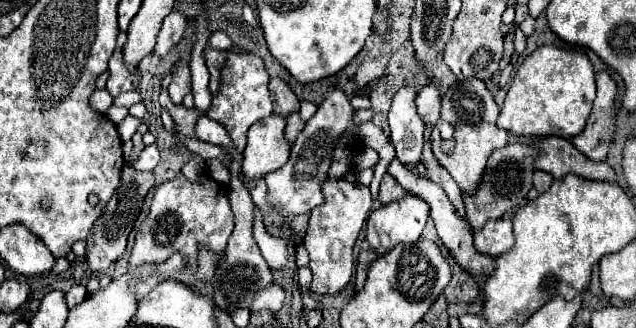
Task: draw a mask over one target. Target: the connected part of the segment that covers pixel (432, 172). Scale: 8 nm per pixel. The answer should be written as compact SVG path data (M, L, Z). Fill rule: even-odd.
M425 142L425 146L423 146L421 162L423 162L423 166L427 168L427 178L431 178L433 182L437 182L437 184L445 190L445 194L447 194L449 202L453 202L453 204L455 204L457 214L459 214L459 216L467 222L465 206L463 206L463 198L461 198L461 190L459 190L457 182L451 178L451 174L449 174L449 172L447 172L447 170L439 164L439 160L435 158L435 154L431 152L431 144L429 144L429 142Z

